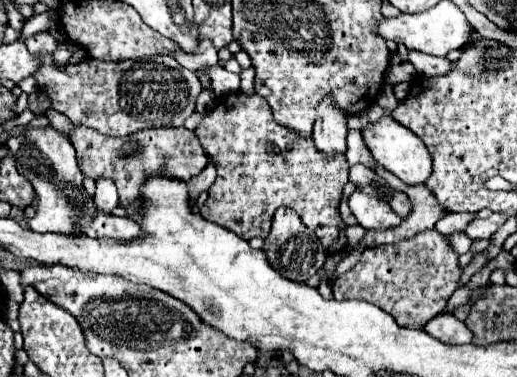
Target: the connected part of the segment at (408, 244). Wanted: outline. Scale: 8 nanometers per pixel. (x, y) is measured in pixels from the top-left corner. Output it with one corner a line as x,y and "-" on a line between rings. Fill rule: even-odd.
431,229
409,239
401,239
393,245
367,247
357,265
345,275
337,277
331,289
337,301
365,299
393,315
399,327
423,329
429,319
443,311
455,289
465,287
461,283
461,273
463,269
459,267
459,257
449,247
447,237

